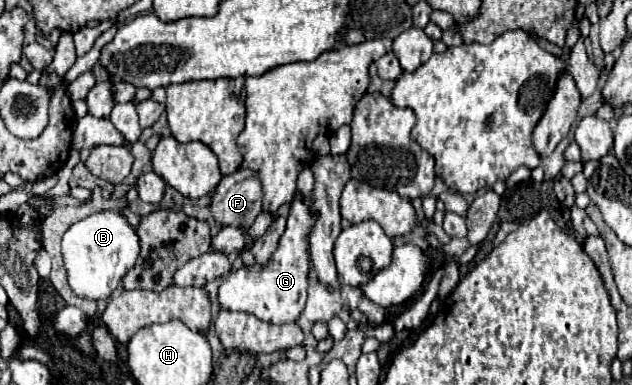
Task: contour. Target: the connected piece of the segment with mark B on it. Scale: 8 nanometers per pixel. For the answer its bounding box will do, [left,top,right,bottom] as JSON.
[63,209,139,299]

